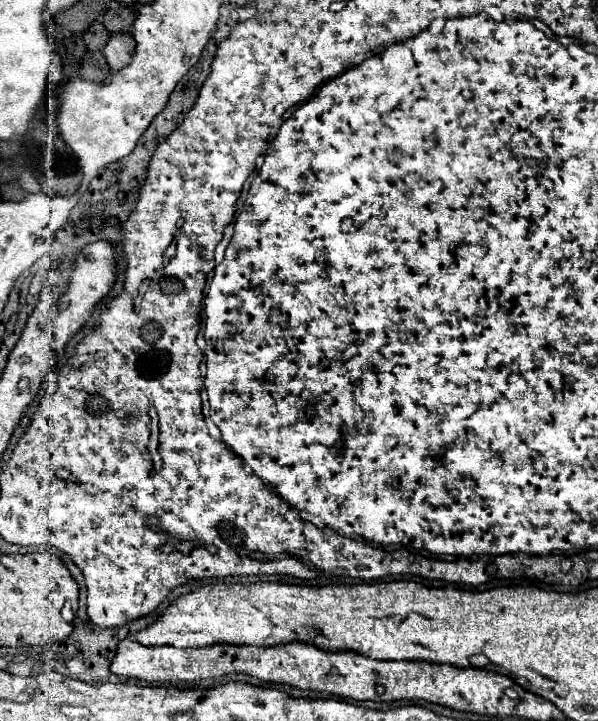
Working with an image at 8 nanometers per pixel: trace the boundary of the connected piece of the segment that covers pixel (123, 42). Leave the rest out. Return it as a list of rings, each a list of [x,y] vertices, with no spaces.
[[[116,33],[110,37],[108,45],[104,47],[104,57],[112,71],[124,69],[136,53],[136,41],[130,33]]]

